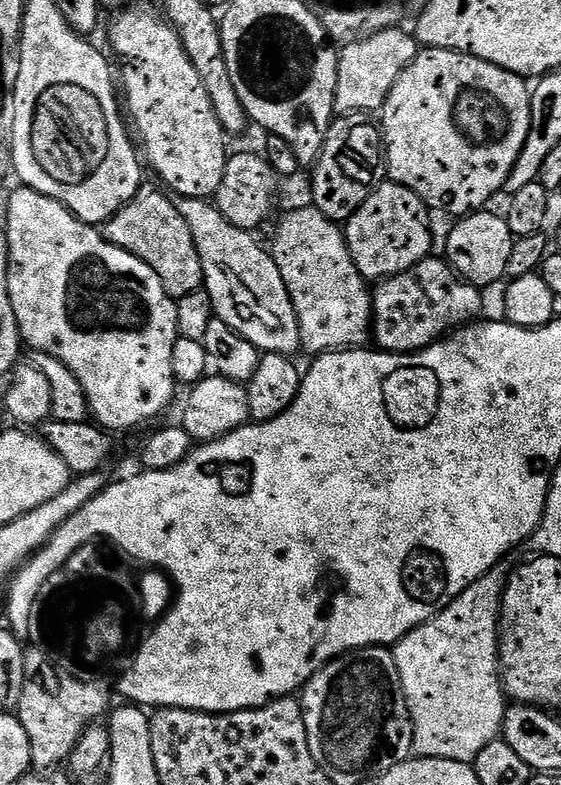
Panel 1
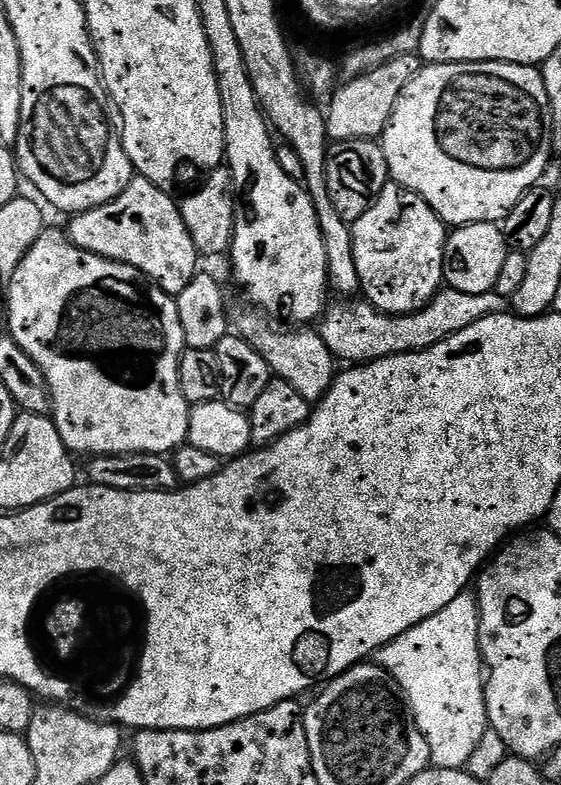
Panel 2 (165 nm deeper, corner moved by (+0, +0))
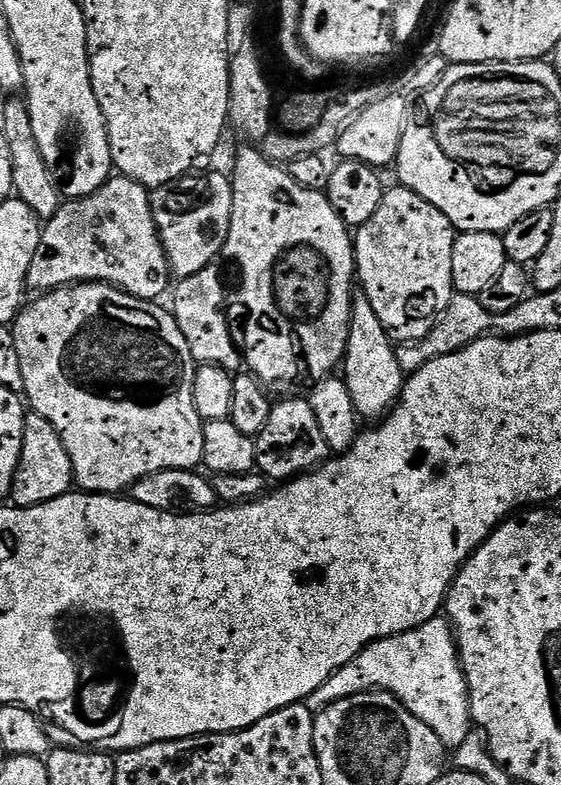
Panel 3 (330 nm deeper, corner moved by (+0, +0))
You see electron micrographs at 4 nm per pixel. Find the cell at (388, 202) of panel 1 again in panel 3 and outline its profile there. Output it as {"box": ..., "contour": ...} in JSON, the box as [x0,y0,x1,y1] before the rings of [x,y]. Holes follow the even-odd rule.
{"box":[354,186,458,342],"contour":[[[395,186],[389,187],[384,193],[382,202],[378,206],[378,210],[374,210],[374,214],[365,224],[359,225],[354,232],[354,247],[356,250],[356,271],[358,273],[359,287],[370,298],[370,306],[374,306],[374,314],[378,314],[378,318],[382,322],[382,326],[388,331],[388,335],[396,342],[411,342],[413,340],[421,340],[426,334],[430,334],[434,321],[442,315],[446,310],[446,306],[450,306],[450,298],[454,295],[454,285],[452,282],[452,263],[454,262],[454,242],[456,241],[458,232],[453,228],[450,218],[446,218],[446,214],[442,214],[442,210],[438,210],[433,204],[428,202],[426,198],[422,198],[416,192],[411,192],[406,187]]]}

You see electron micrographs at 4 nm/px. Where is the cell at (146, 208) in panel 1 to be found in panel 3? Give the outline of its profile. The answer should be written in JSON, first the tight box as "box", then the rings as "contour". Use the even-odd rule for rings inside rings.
{"box":[27,174,170,302],"contour":[[[116,174],[109,178],[101,188],[94,190],[94,194],[84,196],[80,200],[65,199],[61,203],[59,210],[43,225],[40,241],[38,242],[38,250],[34,250],[34,262],[30,262],[27,287],[29,289],[40,288],[36,290],[51,290],[53,288],[67,288],[69,284],[112,284],[115,288],[120,288],[132,296],[156,302],[161,299],[160,295],[164,291],[166,291],[165,293],[169,291],[168,280],[170,281],[168,255],[164,249],[164,243],[160,241],[160,231],[158,231],[154,222],[152,197],[149,189],[145,188],[143,184],[138,183],[137,180],[131,180],[129,176]]]}

